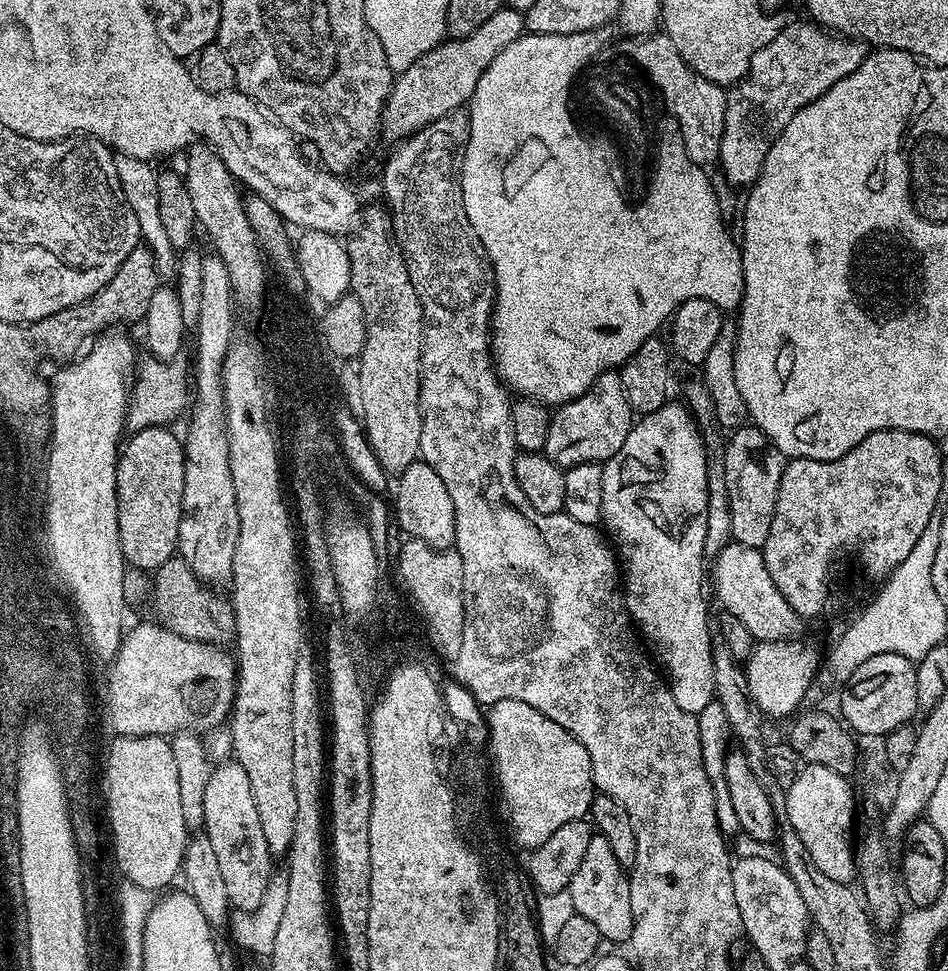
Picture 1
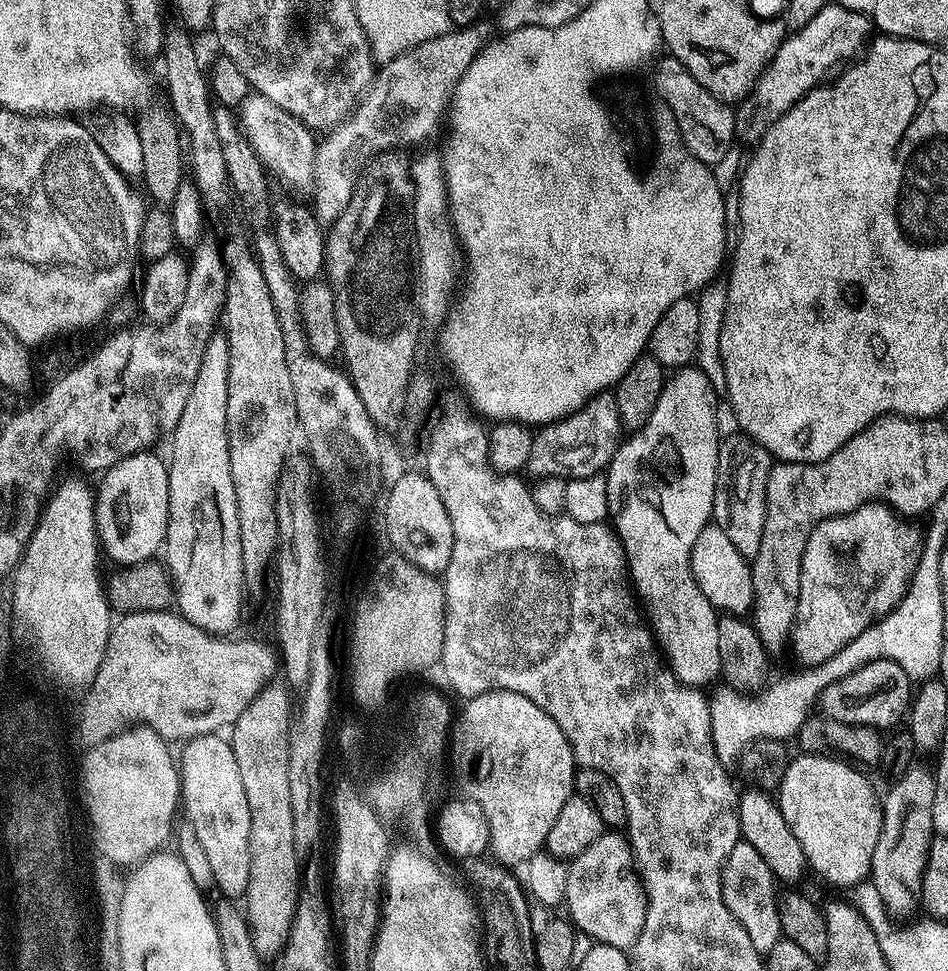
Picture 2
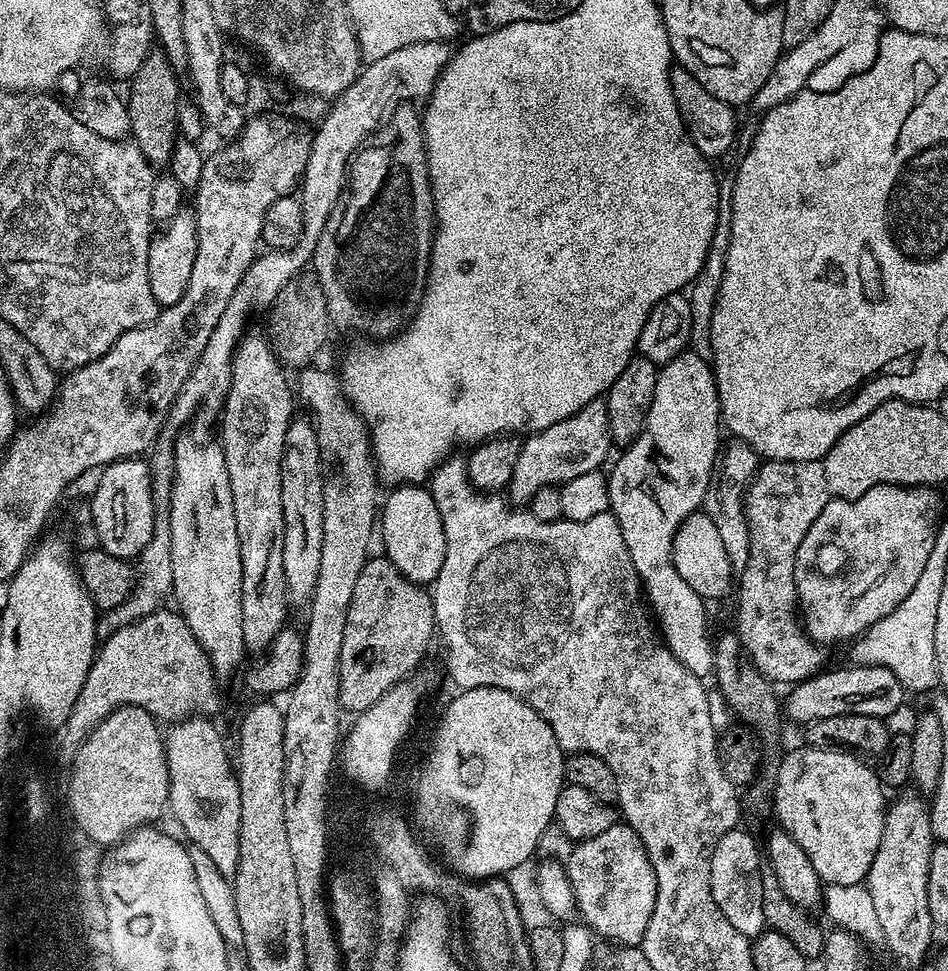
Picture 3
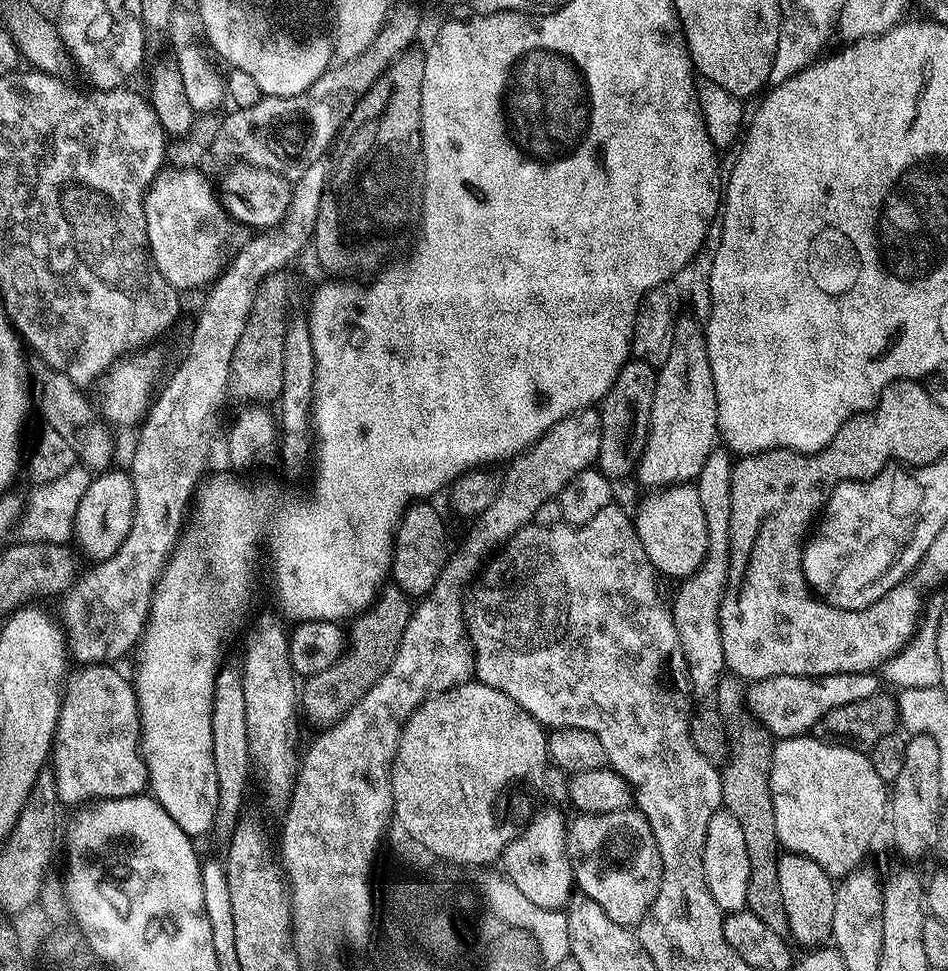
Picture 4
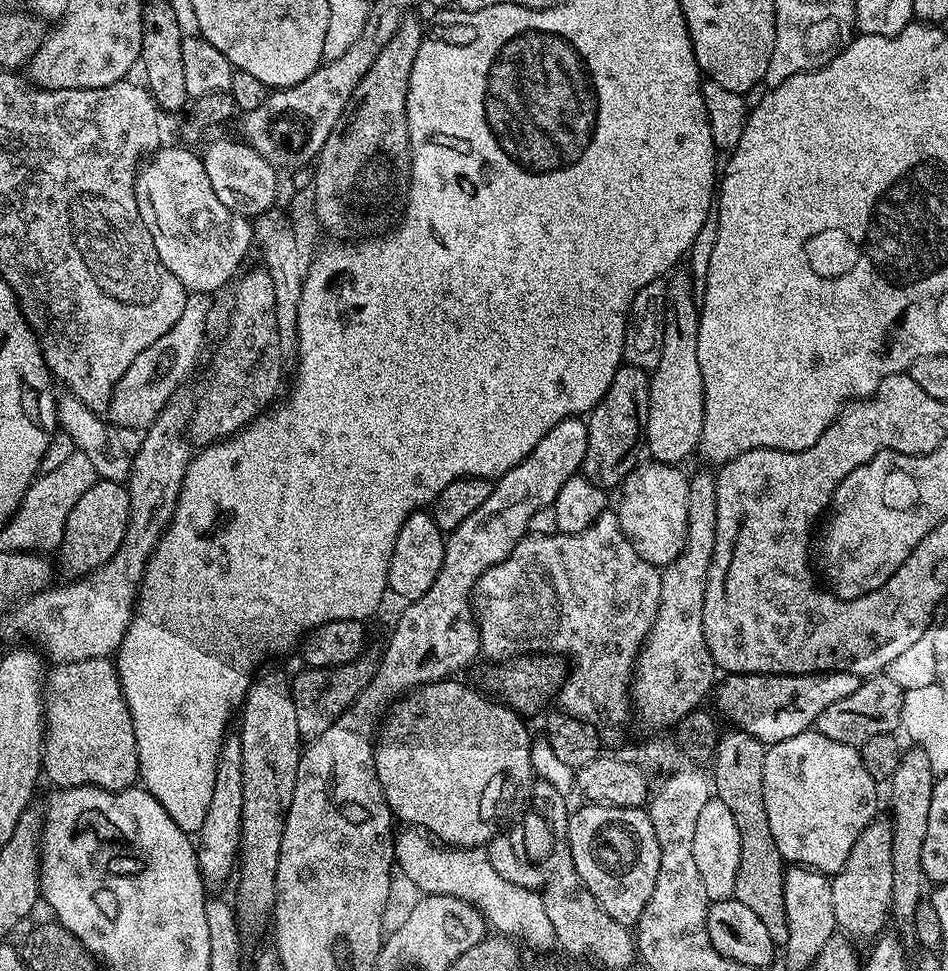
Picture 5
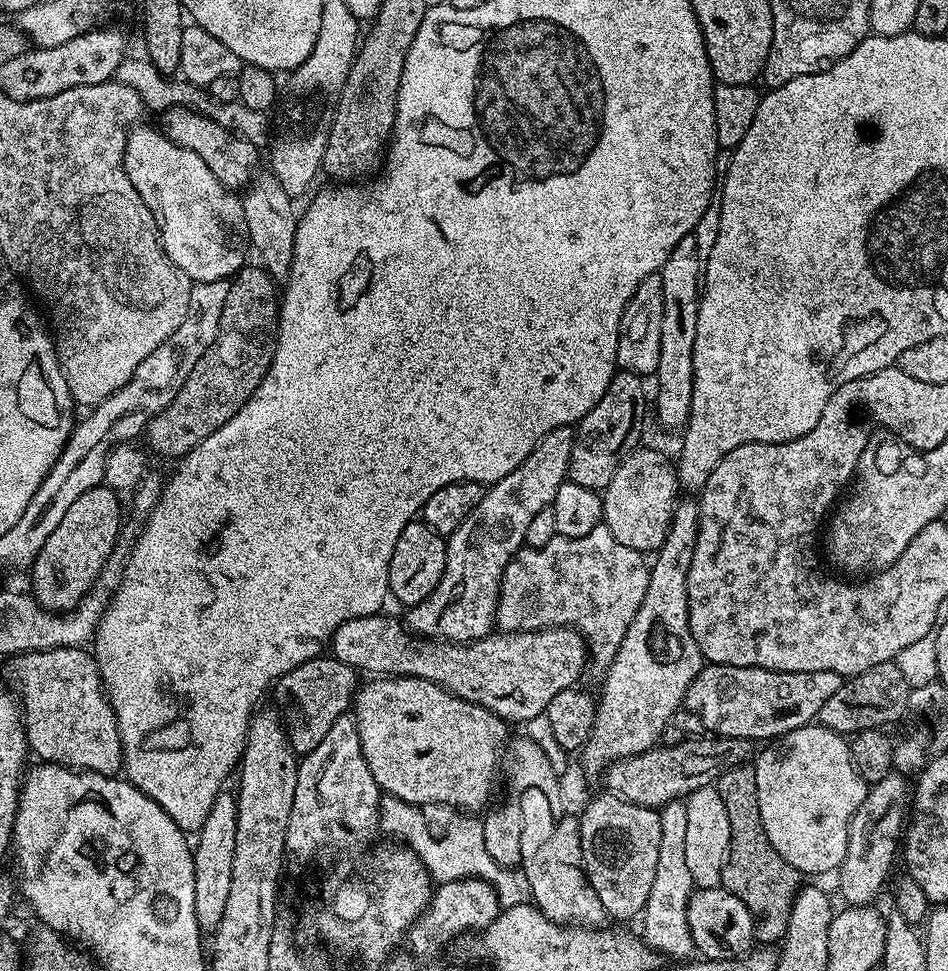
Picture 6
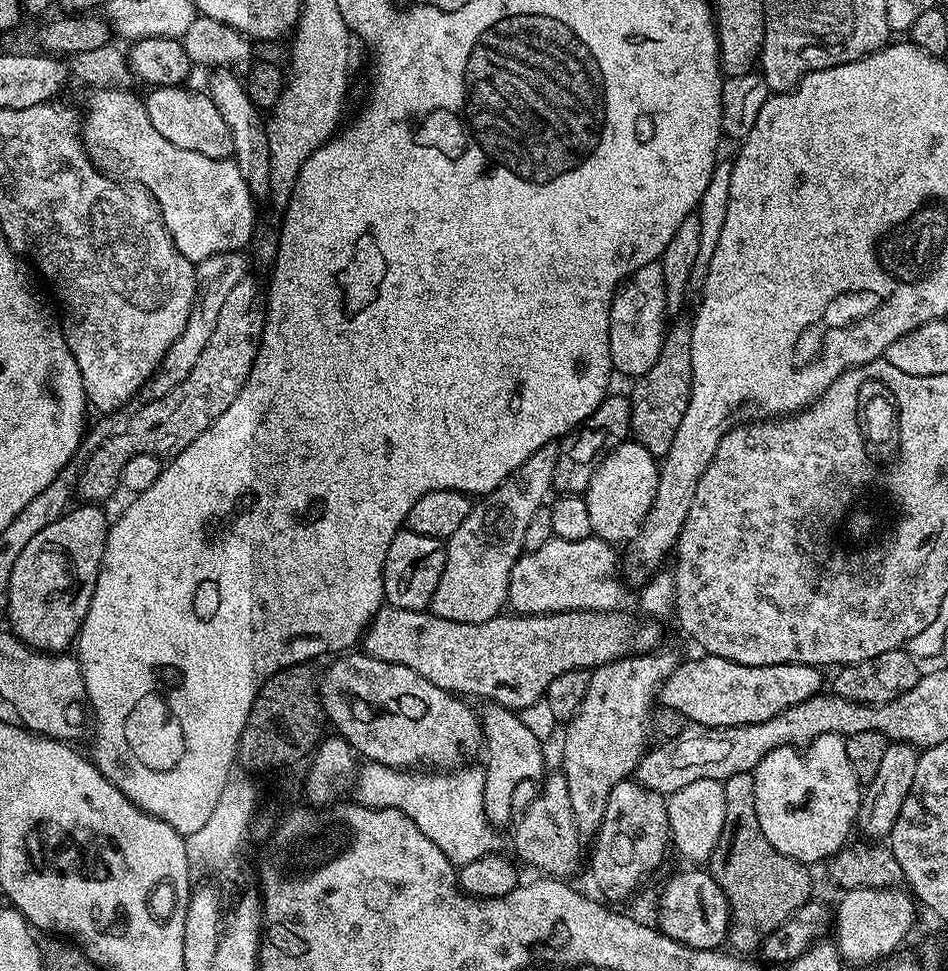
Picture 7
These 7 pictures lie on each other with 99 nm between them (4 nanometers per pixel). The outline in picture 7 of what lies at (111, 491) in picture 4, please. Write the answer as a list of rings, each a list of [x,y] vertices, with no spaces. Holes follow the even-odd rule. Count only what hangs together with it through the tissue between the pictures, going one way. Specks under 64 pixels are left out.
[[[99,503],[77,505],[38,530],[22,554],[18,554],[14,570],[10,570],[7,623],[23,644],[29,644],[38,652],[60,654],[73,647],[86,610],[90,610],[90,598],[100,573],[110,516],[100,509],[103,507]]]

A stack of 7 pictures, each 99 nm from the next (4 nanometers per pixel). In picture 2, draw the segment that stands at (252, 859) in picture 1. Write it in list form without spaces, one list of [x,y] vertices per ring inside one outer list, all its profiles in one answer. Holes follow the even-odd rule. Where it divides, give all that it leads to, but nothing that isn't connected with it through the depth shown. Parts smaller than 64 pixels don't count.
[[[213,734],[187,741],[183,745],[184,757],[178,760],[182,777],[182,800],[186,818],[198,834],[198,842],[206,849],[206,858],[210,862],[212,884],[220,887],[219,895],[224,898],[243,897],[250,882],[250,802],[246,802],[246,786],[242,786],[242,773],[238,771],[238,762],[234,762],[234,750],[223,735]]]

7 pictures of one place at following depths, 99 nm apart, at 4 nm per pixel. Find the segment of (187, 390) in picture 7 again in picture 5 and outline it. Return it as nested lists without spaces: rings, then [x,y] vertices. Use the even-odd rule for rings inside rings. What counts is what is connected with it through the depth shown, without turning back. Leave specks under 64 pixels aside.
[[[260,266],[253,272],[246,272],[239,277],[240,285],[239,280],[235,285],[236,297],[232,300],[228,333],[216,352],[212,377],[190,412],[186,435],[196,446],[207,446],[235,436],[268,406],[266,404],[280,386],[280,367],[286,360],[286,353],[280,348],[278,318],[274,318],[274,281]]]

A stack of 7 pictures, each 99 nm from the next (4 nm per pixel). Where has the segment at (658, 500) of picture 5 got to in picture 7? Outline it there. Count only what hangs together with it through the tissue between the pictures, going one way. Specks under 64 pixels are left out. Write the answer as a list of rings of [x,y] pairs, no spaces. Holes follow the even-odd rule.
[[[625,442],[611,449],[596,467],[590,486],[582,493],[586,507],[590,510],[592,535],[613,546],[627,545],[640,535],[652,503],[656,500],[660,464],[635,442]]]

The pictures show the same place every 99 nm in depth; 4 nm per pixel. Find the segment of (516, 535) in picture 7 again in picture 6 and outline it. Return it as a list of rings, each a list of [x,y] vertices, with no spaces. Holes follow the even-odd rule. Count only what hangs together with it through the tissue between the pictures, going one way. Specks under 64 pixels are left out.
[[[571,427],[550,430],[550,434],[546,434],[536,443],[534,450],[530,450],[528,457],[519,466],[510,470],[506,478],[502,478],[485,491],[482,502],[474,506],[470,518],[466,518],[466,522],[462,522],[462,526],[458,526],[458,530],[454,530],[454,534],[447,537],[446,566],[438,586],[434,586],[432,593],[422,602],[407,609],[407,627],[417,637],[443,638],[445,641],[461,645],[493,635],[502,574],[513,556],[525,547],[524,535],[534,514],[551,505],[554,494],[558,494],[558,486],[562,486],[568,479],[570,450],[574,450],[575,441],[576,433]]]

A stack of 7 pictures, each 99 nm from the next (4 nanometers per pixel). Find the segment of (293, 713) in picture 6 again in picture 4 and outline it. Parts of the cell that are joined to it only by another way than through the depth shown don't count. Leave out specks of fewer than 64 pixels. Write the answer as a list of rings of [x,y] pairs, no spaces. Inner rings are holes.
[[[388,587],[379,593],[373,607],[351,621],[352,632],[350,628],[346,636],[346,651],[338,663],[330,666],[330,670],[322,670],[322,674],[307,677],[303,681],[303,711],[305,708],[320,726],[328,726],[341,720],[394,662],[406,626],[412,618],[414,604],[408,593],[401,588]]]

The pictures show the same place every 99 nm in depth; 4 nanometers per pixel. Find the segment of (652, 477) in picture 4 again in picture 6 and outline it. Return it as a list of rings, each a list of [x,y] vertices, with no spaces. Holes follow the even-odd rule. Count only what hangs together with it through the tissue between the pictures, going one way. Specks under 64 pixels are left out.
[[[689,234],[670,250],[670,258],[660,268],[662,278],[662,346],[658,354],[656,383],[656,420],[664,428],[683,429],[688,422],[690,402],[694,394],[694,334],[698,330],[699,299],[702,295],[702,257],[698,254],[695,235]]]

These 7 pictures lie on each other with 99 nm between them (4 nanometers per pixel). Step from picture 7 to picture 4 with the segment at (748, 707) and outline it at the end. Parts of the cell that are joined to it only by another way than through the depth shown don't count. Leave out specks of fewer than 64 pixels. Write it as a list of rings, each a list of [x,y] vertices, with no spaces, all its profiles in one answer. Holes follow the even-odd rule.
[[[851,672],[833,676],[775,676],[757,680],[751,685],[750,707],[762,723],[771,730],[773,737],[802,736],[811,733],[816,723],[826,714],[830,714],[830,710],[838,710],[838,706],[846,706],[850,702],[862,702],[862,698],[877,695],[881,691],[880,684],[882,685],[881,677],[872,672]]]

